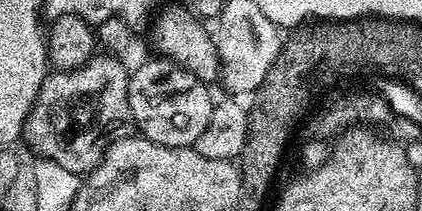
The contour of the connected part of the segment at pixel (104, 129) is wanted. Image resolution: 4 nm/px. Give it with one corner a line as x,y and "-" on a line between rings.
100,53
73,71
52,71
38,89
35,105
24,122
23,138
40,159
57,162
74,174
90,173
104,159
108,147
134,135
130,113
130,73
110,54

